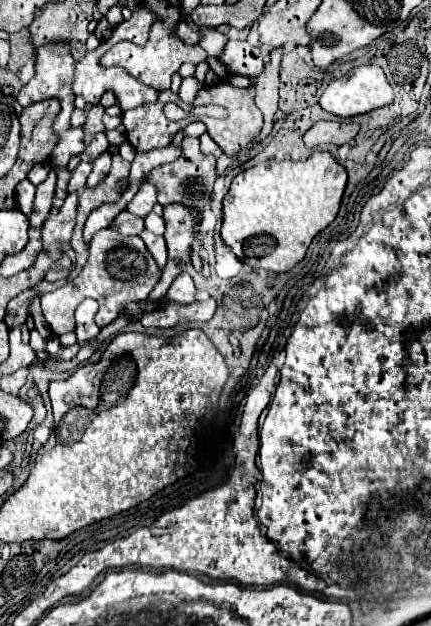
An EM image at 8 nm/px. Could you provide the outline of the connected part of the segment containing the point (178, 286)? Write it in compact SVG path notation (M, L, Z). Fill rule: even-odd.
M183 272L181 276L177 276L165 298L169 302L175 302L175 304L191 304L195 300L193 278L187 272Z

